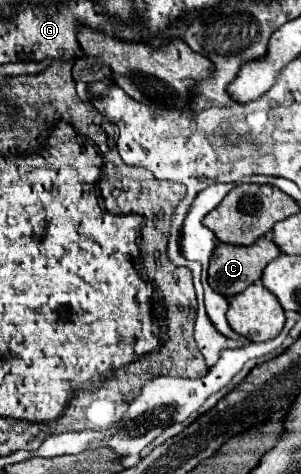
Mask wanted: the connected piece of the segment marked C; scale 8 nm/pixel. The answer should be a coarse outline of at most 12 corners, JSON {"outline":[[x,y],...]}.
{"outline":[[269,237],[217,243],[209,285],[231,299],[281,255]]}

